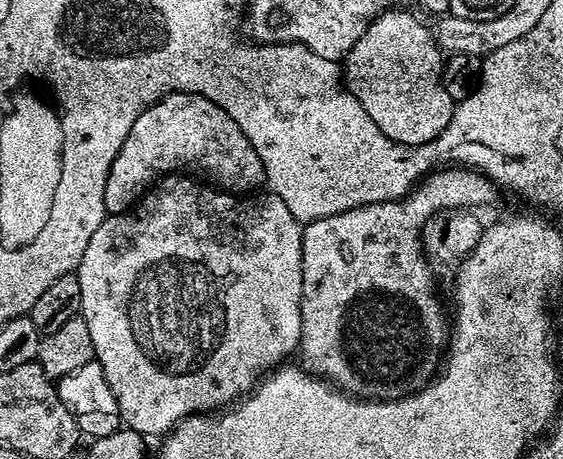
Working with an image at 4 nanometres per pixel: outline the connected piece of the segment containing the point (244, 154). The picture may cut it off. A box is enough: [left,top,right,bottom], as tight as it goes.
[105,91,266,215]

